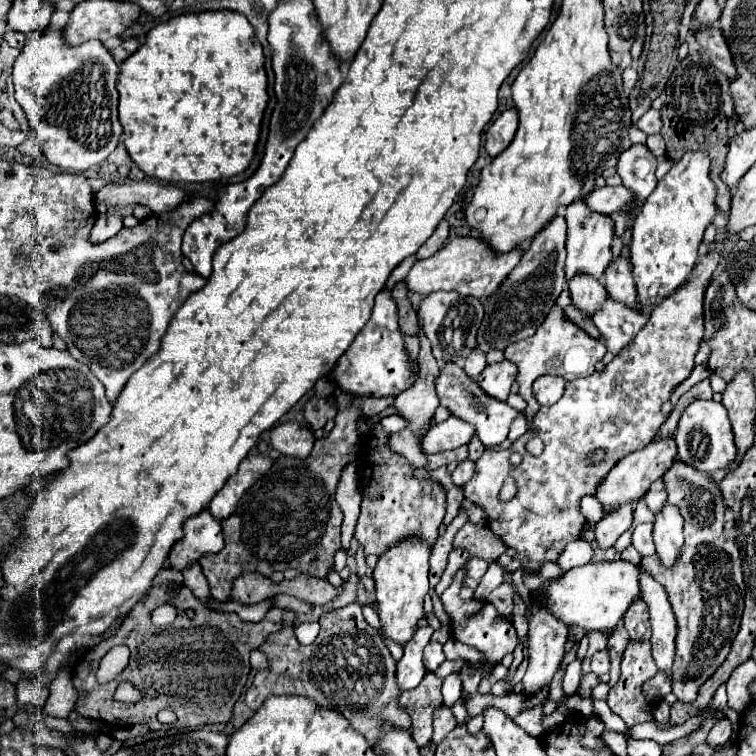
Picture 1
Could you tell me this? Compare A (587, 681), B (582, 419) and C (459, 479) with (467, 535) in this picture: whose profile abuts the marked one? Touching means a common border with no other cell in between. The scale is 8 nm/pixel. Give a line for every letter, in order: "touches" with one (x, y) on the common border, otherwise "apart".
A: apart
B: touches (495, 534)
C: apart

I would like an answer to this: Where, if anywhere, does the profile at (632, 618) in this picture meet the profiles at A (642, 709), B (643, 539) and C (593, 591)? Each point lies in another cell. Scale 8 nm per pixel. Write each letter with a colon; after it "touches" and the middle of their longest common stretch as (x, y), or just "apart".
A: touches (638, 640)
B: apart
C: touches (628, 608)

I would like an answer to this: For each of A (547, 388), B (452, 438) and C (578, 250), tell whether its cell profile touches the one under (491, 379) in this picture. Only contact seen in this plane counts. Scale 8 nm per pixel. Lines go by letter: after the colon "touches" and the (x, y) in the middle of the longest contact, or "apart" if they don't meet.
A: apart
B: apart
C: apart

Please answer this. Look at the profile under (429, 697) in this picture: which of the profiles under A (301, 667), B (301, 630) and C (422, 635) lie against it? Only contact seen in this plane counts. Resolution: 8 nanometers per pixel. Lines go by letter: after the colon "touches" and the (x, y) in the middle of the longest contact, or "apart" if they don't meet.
A: touches (404, 710)
B: apart
C: touches (417, 685)

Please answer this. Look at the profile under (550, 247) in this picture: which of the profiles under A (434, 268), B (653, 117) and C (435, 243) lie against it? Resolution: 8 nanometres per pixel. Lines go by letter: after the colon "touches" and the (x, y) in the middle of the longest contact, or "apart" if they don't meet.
A: touches (505, 277)
B: apart
C: apart

